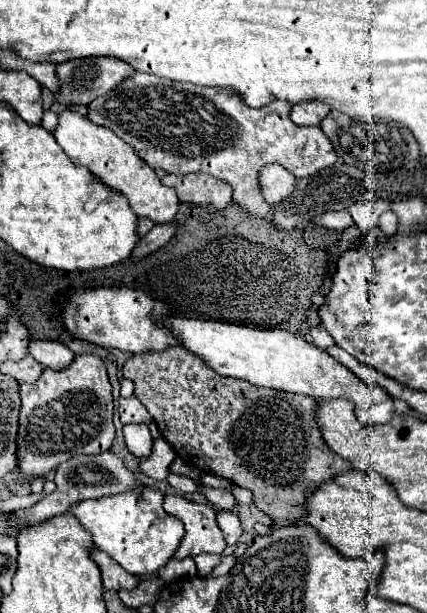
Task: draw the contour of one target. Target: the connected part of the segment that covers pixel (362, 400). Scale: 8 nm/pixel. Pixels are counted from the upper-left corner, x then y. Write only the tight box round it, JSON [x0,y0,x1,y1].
[164,316,394,426]

